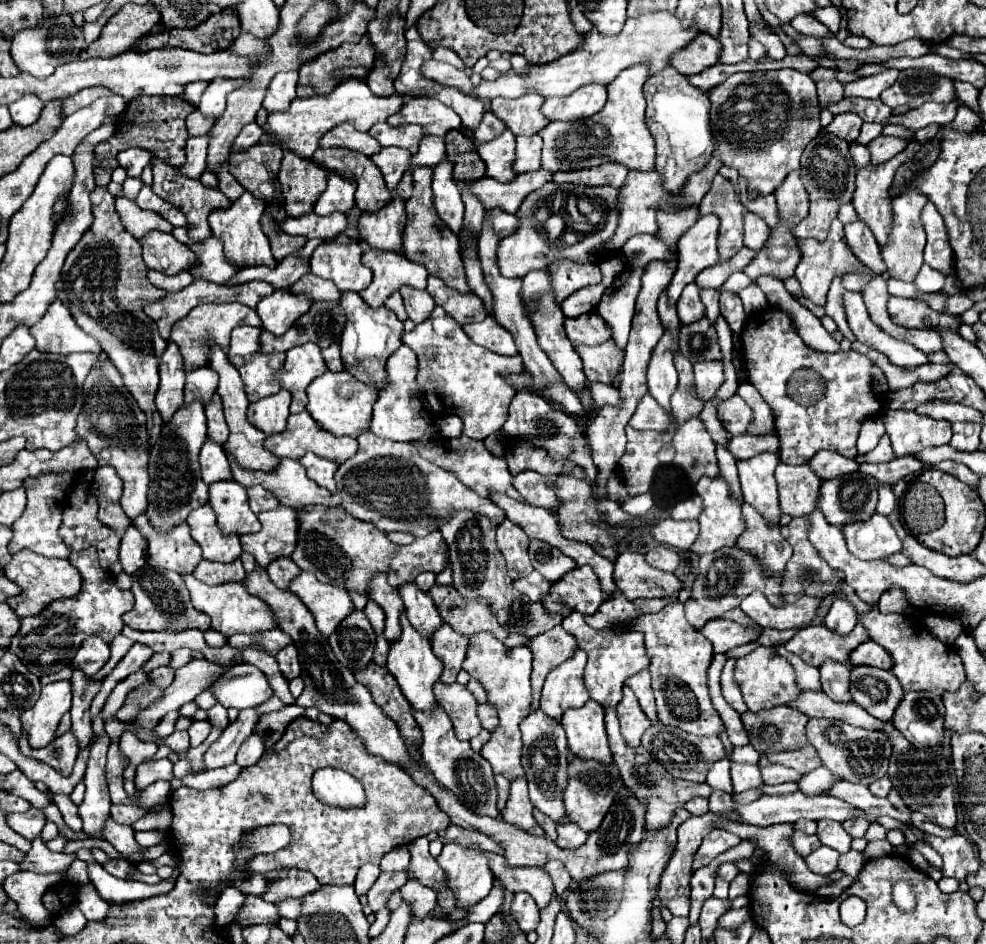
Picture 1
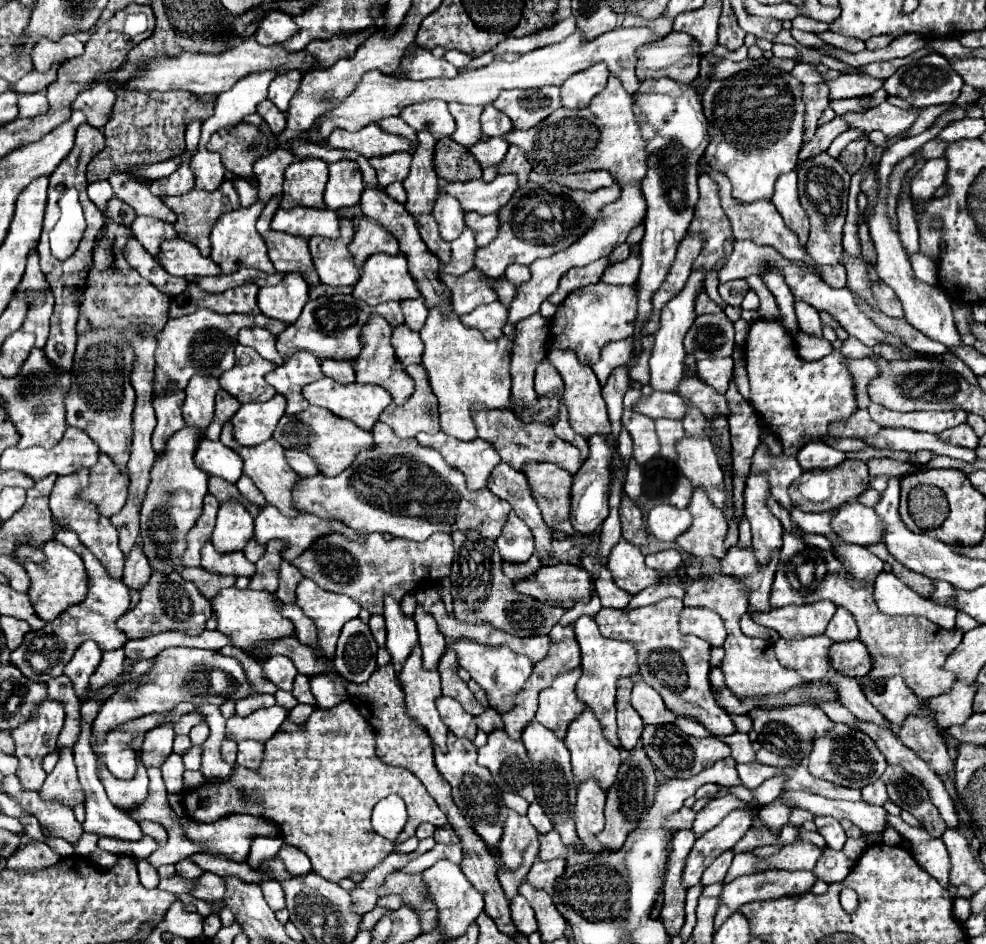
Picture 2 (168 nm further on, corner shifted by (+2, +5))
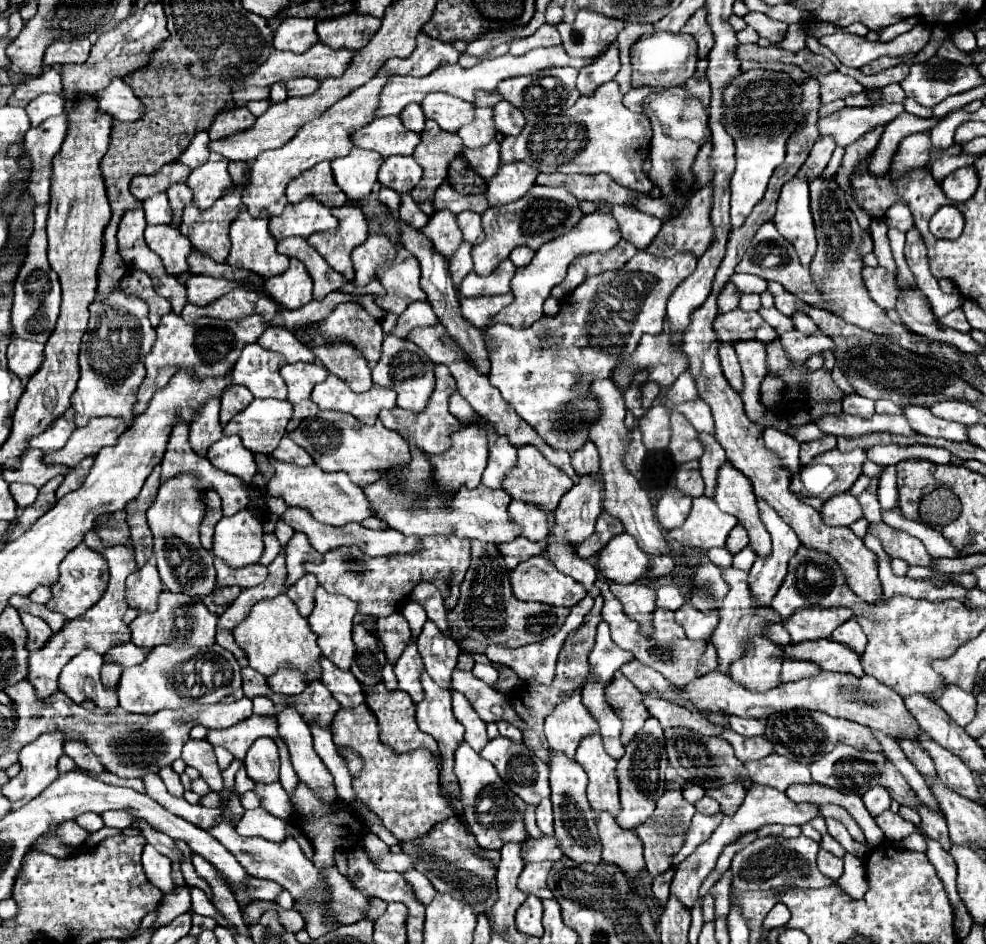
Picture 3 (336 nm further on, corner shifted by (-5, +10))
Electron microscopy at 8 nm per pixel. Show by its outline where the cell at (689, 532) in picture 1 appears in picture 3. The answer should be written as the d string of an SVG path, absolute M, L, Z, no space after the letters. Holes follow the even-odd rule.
M679 491L663 495L657 503L657 519L667 531L679 527L687 519L689 511L691 511L691 497Z

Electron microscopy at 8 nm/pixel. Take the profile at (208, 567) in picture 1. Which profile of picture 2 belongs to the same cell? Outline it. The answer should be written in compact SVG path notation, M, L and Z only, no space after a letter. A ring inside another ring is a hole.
M202 566L184 568L182 576L184 576L184 580L192 580L198 586L198 590L208 598L212 598L212 592L218 592L220 588L226 588L226 586L234 586L234 582L236 582L236 576L214 574L214 572L204 570Z

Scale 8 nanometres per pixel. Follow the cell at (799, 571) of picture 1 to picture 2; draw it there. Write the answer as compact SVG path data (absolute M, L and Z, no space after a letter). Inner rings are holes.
M784 532L784 544L780 550L780 568L776 570L776 580L772 584L772 606L788 606L788 604L810 604L816 600L832 600L836 606L844 606L856 618L860 640L872 652L874 666L872 676L892 676L898 674L904 678L906 686L918 698L934 698L944 692L950 692L952 684L956 682L956 674L944 670L946 658L956 650L962 640L962 632L958 630L944 630L922 616L888 616L882 614L874 602L874 588L854 588L846 582L846 572L840 568L838 560L832 552L818 550L814 546L804 544L798 536ZM804 562L812 562L816 566L814 580L810 586L802 586L796 568Z

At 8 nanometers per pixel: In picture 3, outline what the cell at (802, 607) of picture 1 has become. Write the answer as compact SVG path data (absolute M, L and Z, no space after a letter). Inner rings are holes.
M803 609L791 615L783 625L787 627L791 641L809 641L809 639L827 639L831 633L853 617L851 609Z

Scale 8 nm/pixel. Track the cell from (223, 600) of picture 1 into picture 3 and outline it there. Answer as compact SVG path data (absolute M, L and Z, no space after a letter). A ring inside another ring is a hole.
M277 595L269 601L259 601L253 605L249 617L233 631L237 645L247 653L249 665L265 677L271 677L279 665L293 667L305 675L307 683L321 679L319 659L323 653L317 647L317 635L311 631L307 619L303 619L295 603L287 595Z

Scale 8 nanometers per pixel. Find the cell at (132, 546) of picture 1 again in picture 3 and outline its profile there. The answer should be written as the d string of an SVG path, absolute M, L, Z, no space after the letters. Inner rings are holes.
M147 563L127 577L127 605L141 613L153 613L157 609L157 599L163 589L165 587L159 579L157 567Z

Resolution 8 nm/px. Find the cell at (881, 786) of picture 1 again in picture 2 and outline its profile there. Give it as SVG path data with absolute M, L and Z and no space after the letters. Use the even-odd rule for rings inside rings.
M876 780L872 784L868 784L866 788L862 788L862 796L864 796L864 802L868 804L884 804L888 800L888 794L886 794L886 784L882 780Z

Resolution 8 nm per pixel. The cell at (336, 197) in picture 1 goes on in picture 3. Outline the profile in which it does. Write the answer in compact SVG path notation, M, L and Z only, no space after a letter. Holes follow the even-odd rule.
M353 149L347 157L339 157L331 161L335 183L341 187L341 191L357 201L365 199L373 185L377 183L377 171L383 163L383 157L379 157L375 151L365 149Z

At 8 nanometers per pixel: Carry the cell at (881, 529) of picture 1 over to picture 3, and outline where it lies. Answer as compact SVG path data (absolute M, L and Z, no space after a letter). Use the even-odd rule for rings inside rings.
M849 493L827 499L821 509L823 523L827 523L831 527L849 527L859 517L861 517L861 507L859 507L857 499L851 497Z

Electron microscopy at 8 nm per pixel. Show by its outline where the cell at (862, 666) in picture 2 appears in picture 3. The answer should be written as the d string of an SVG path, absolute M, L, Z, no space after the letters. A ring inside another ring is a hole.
M817 639L817 641L803 641L797 645L787 645L781 651L783 659L797 659L797 661L811 661L817 663L823 671L843 671L853 673L857 677L863 675L861 657L855 655L849 647L835 643L831 639Z

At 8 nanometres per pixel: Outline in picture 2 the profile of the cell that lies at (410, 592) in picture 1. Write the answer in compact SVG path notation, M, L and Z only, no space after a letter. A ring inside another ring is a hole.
M420 604L416 606L414 622L418 626L424 668L434 668L440 662L440 652L444 652L444 648L446 648L446 638L438 630L434 616L430 616Z

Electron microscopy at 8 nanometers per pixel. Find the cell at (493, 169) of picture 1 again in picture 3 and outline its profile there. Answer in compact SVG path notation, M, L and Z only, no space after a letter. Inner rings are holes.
M491 141L487 147L481 149L463 149L461 153L469 167L479 173L483 179L491 179L499 171L499 143Z

